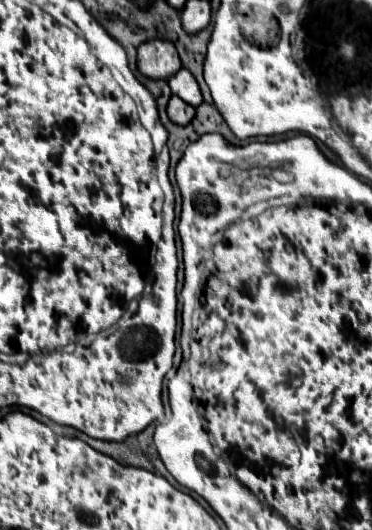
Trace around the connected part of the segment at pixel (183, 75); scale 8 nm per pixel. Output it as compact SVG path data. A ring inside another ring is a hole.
M181 68L179 72L175 72L175 74L169 78L169 86L171 86L173 94L177 94L179 98L183 98L183 100L185 100L187 104L191 104L193 108L197 108L197 106L203 102L199 84L197 84L195 76L193 76L187 68Z

